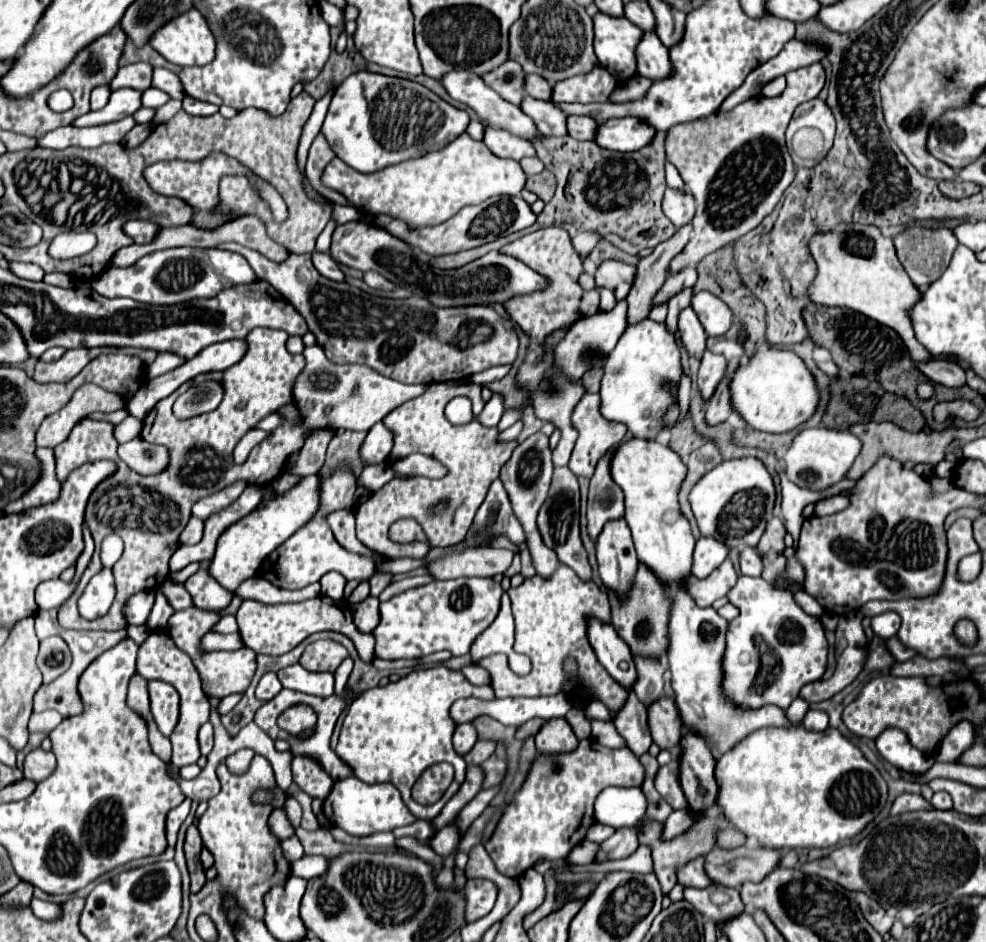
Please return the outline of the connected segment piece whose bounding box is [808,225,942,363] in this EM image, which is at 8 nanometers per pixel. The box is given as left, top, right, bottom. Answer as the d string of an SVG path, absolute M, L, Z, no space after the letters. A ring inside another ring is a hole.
M840 225L830 233L814 237L810 241L810 253L818 265L814 285L808 289L814 303L854 309L886 327L892 327L902 337L912 359L918 363L942 361L940 357L930 357L930 353L926 353L926 349L922 349L922 345L918 345L918 339L914 337L914 327L908 315L922 293L912 285L910 277L906 277L892 239L884 239L876 227Z

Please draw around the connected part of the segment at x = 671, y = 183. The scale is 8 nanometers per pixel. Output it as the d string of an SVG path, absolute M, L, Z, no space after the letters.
M666 162L665 173L666 173L666 182L669 187L679 191L685 190L685 184L678 170L672 163Z

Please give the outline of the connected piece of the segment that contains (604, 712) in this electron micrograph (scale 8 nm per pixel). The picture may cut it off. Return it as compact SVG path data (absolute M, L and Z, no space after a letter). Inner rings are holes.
M592 699L590 703L584 709L585 717L587 720L601 720L601 721L612 721L608 708L598 699Z

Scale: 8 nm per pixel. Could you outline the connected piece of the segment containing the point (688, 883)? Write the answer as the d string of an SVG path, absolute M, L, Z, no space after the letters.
M698 857L688 865L684 865L682 869L678 869L678 883L682 883L684 887L700 887L700 889L704 889L706 885L714 885L714 881L706 877L706 869L702 869L702 861L704 857Z

